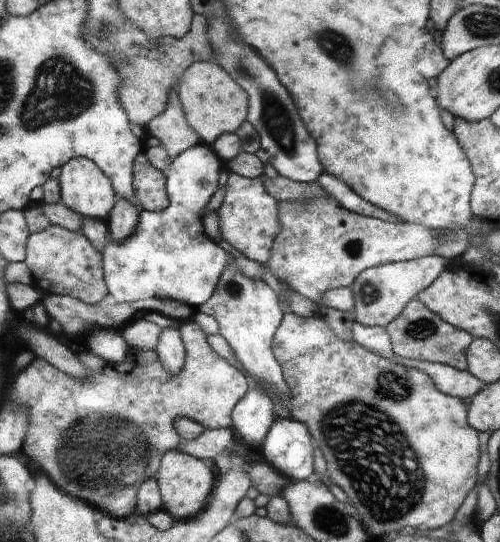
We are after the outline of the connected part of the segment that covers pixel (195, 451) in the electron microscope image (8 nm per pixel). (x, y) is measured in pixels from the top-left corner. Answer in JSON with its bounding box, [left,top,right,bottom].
[180,427,236,461]

